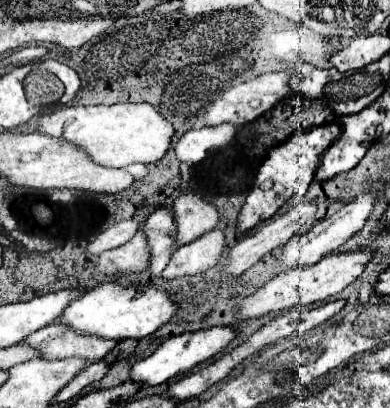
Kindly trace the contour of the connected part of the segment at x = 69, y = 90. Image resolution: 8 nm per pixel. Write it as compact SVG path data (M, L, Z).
M56 60L40 61L38 64L48 72L54 70L54 74L62 80L62 84L66 86L64 104L68 104L68 102L76 96L76 92L78 92L78 88L80 88L80 78L78 78L78 74L76 74L72 68L68 68L66 64L62 64L62 62Z

